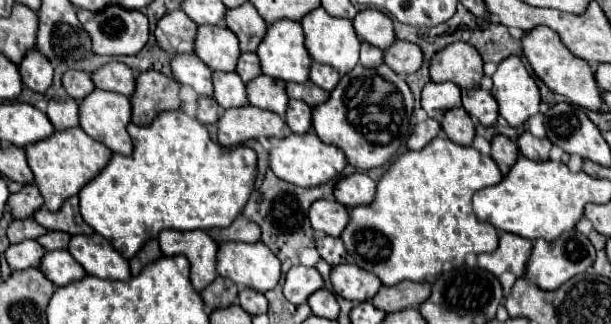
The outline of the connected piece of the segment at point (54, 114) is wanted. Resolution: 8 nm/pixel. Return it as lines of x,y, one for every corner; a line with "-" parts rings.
67,98
63,102
49,102
47,116
55,130
67,130
79,126
79,104
73,98

